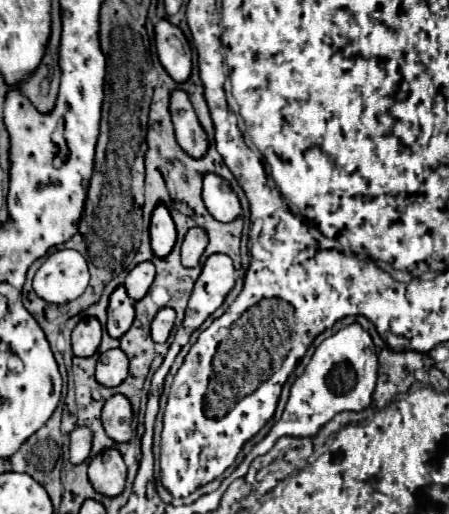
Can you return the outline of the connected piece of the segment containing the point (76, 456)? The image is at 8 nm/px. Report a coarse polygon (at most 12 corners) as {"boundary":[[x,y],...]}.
{"boundary":[[75,427],[71,433],[69,461],[83,463],[91,453],[91,431]]}

